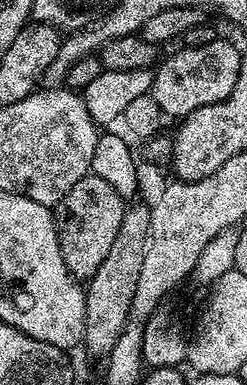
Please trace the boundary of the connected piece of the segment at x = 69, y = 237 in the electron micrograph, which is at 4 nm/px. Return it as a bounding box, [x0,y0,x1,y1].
[53,174,125,281]

